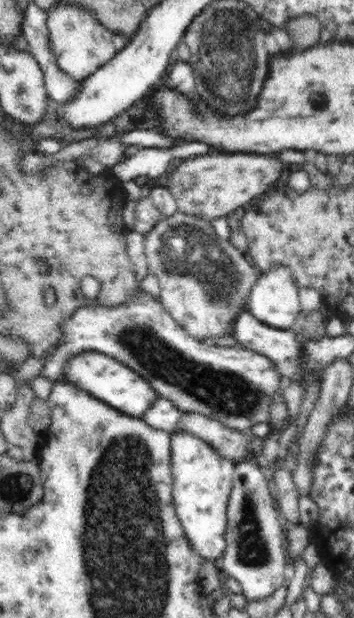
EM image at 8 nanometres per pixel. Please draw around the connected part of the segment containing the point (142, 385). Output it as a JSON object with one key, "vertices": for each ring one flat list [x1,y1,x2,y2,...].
{"vertices":[[84,351,76,355,69,364,70,369,62,375,61,379,76,384,78,388,82,388,82,390,125,415,142,418,159,398,158,392,154,391,148,380,144,380,136,371,108,355,96,351]]}

